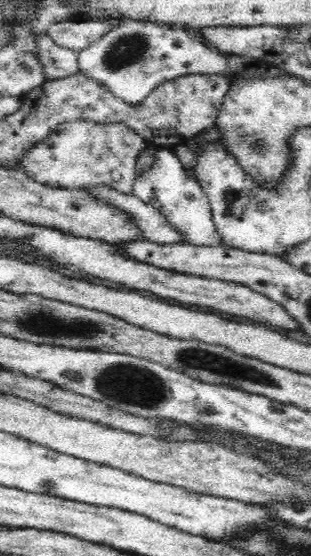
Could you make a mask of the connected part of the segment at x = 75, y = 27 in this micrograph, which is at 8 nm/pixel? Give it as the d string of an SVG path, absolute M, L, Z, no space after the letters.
M83 19L51 24L46 31L61 47L80 52L111 31L112 25L101 21Z

